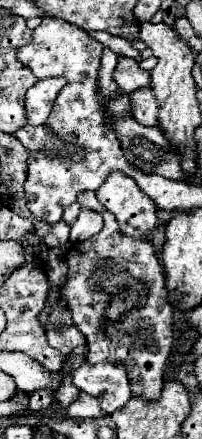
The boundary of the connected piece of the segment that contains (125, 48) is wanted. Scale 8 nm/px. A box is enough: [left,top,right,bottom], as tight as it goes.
[87,32,143,62]

